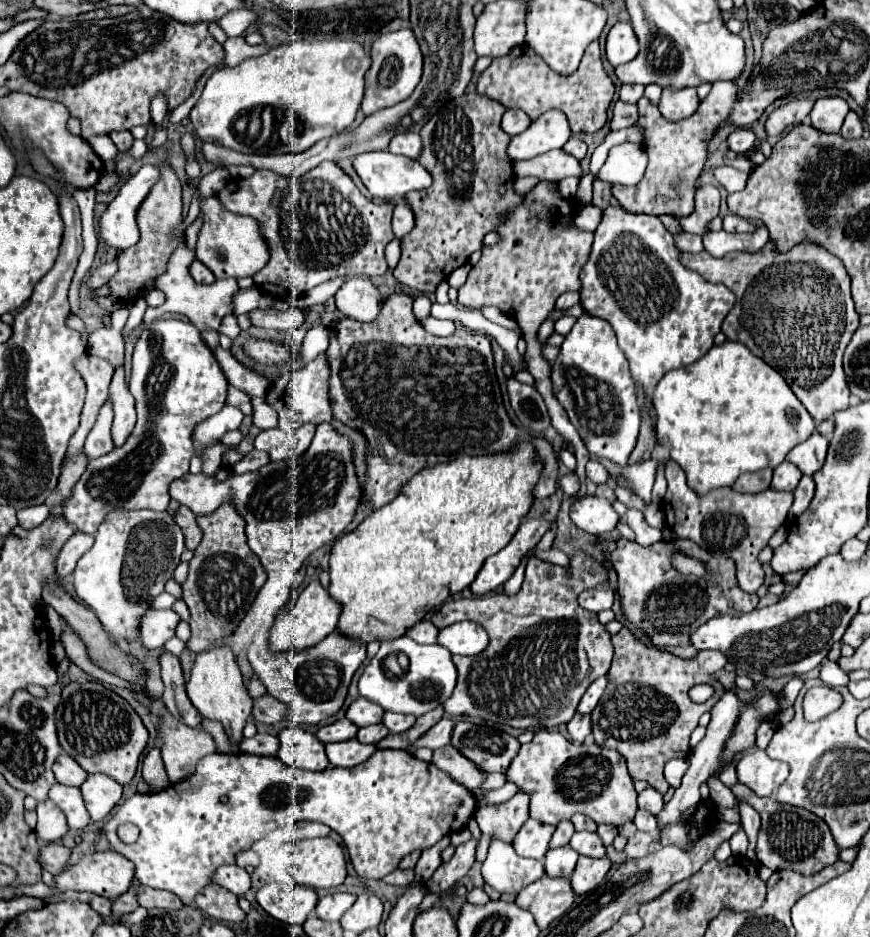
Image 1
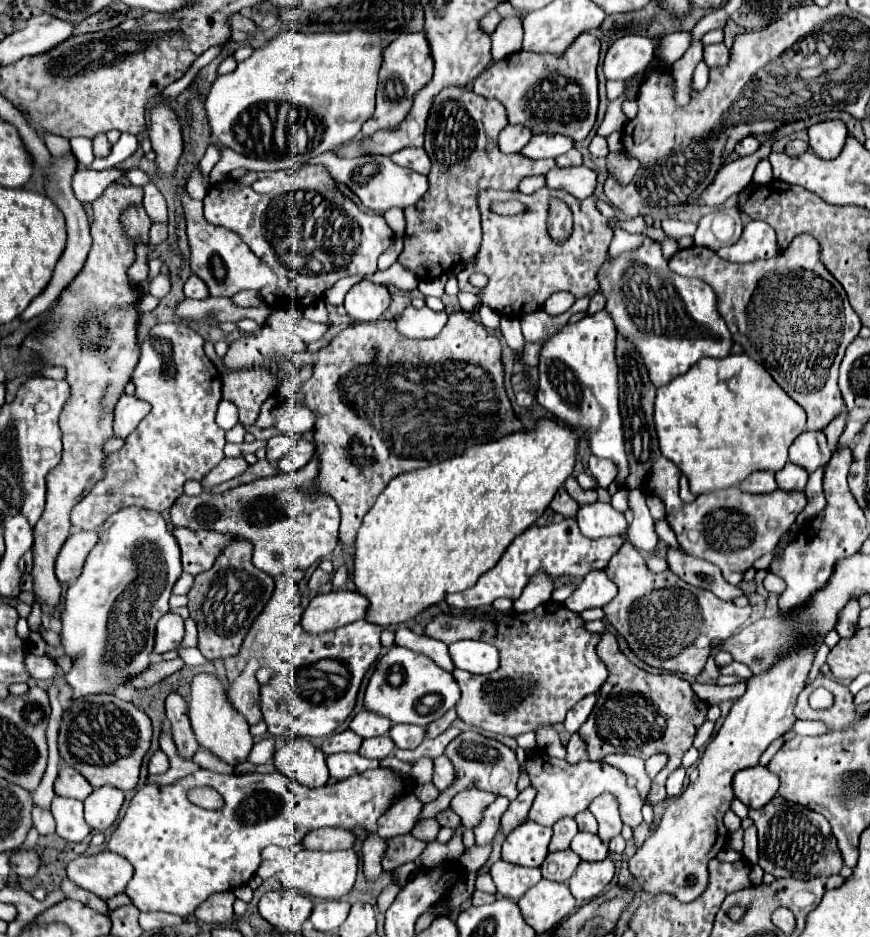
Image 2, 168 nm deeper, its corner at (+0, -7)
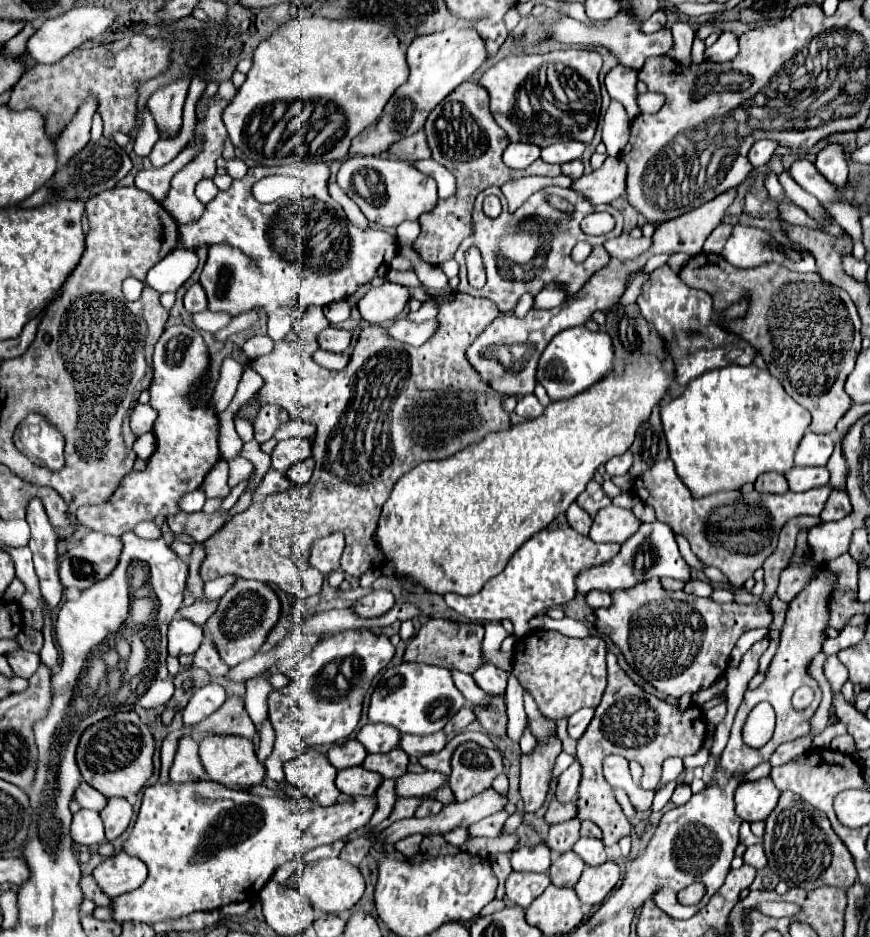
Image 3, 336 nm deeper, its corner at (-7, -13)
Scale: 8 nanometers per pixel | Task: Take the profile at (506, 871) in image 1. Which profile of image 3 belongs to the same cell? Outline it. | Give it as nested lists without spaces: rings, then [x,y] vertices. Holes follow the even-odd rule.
[[[512,871],[506,879],[506,897],[520,905],[528,907],[546,887],[550,885],[550,877],[546,873],[516,873]]]

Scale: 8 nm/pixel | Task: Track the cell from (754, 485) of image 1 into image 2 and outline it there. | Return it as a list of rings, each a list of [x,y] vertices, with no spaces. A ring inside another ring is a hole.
[[[755,471],[741,483],[741,489],[747,493],[771,493],[777,489],[775,475],[771,471]]]

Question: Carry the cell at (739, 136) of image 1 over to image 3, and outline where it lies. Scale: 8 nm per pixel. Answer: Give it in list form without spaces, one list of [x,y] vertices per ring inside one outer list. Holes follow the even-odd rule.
[[[760,139],[760,141],[756,141],[756,143],[752,145],[750,153],[748,153],[750,163],[752,163],[754,167],[766,165],[768,159],[774,155],[774,149],[776,149],[776,147],[778,147],[778,143],[772,141],[772,139]]]

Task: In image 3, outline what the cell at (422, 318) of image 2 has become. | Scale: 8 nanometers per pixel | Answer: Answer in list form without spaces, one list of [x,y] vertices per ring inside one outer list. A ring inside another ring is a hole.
[[[404,317],[404,319],[394,321],[388,327],[388,333],[402,343],[418,347],[426,339],[430,339],[438,331],[438,327],[440,327],[438,319],[428,319],[428,321],[422,321],[422,323],[416,323],[416,321],[410,321],[408,317]]]

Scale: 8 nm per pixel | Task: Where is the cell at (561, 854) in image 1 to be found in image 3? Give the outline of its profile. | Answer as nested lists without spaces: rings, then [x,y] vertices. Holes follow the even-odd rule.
[[[574,851],[564,853],[552,863],[550,879],[556,887],[574,887],[580,879],[584,867],[586,867],[586,863]]]

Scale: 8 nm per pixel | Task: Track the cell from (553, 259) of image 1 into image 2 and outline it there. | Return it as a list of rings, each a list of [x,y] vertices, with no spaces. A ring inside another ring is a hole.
[[[541,187],[531,195],[519,191],[497,191],[497,189],[481,191],[477,195],[477,207],[483,217],[481,249],[473,257],[473,263],[469,263],[457,275],[459,289],[475,295],[481,293],[483,305],[489,305],[499,315],[507,315],[507,317],[521,317],[525,313],[541,309],[543,303],[557,291],[567,291],[575,299],[585,295],[595,295],[599,291],[597,273],[601,265],[607,261],[607,249],[613,237],[609,219],[597,209],[595,201],[597,197],[587,197],[577,201],[569,193],[555,191],[549,187]],[[551,197],[563,199],[573,209],[573,217],[575,217],[573,235],[563,243],[555,243],[547,235],[547,209]],[[509,199],[517,199],[525,203],[529,211],[515,217],[501,217],[489,211],[489,205],[493,201],[509,201]],[[471,273],[485,273],[489,277],[489,283],[483,291],[475,289],[469,283]]]

